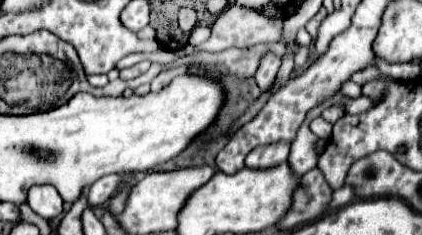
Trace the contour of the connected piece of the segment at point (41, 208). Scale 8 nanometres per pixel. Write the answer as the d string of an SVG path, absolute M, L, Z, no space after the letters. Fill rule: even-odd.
M35 185L29 189L29 207L43 219L53 219L63 213L63 199L53 185Z

